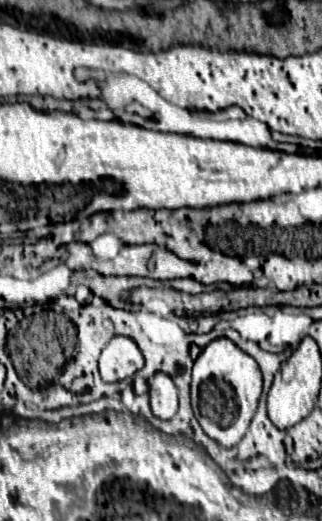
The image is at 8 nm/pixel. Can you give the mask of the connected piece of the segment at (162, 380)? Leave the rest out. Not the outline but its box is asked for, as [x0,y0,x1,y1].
[148,374,178,420]

